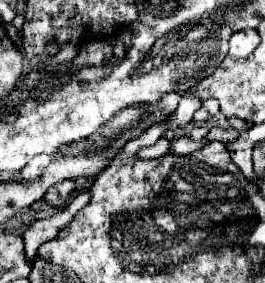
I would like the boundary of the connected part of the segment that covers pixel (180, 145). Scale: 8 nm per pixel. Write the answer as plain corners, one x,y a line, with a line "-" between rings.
180,137
180,139
170,141
170,151
180,153
180,155
186,155
186,153
192,153
192,151
202,149
204,145
206,145
206,141
190,141
188,137

